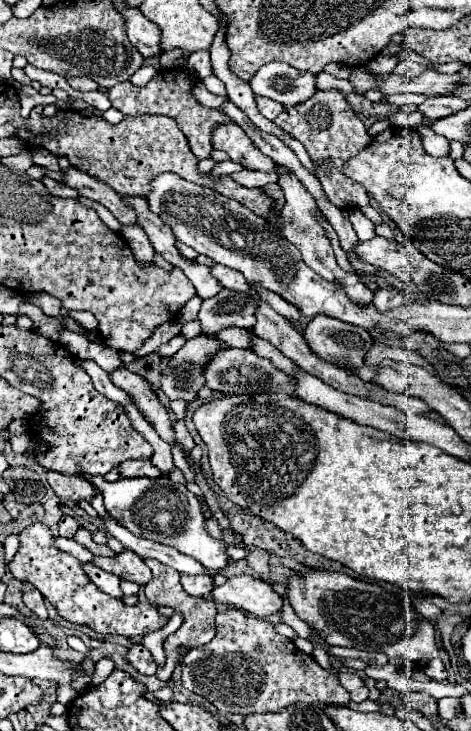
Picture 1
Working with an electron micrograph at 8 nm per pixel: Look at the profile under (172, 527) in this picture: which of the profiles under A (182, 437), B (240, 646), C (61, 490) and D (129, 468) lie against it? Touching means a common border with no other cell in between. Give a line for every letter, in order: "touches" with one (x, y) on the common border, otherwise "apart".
A: apart
B: apart
C: touches (91, 484)
D: touches (141, 476)

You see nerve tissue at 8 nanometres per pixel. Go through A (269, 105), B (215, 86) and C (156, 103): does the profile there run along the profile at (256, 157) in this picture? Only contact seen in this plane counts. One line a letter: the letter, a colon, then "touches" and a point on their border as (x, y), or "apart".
A: apart
B: apart
C: touches (213, 129)

